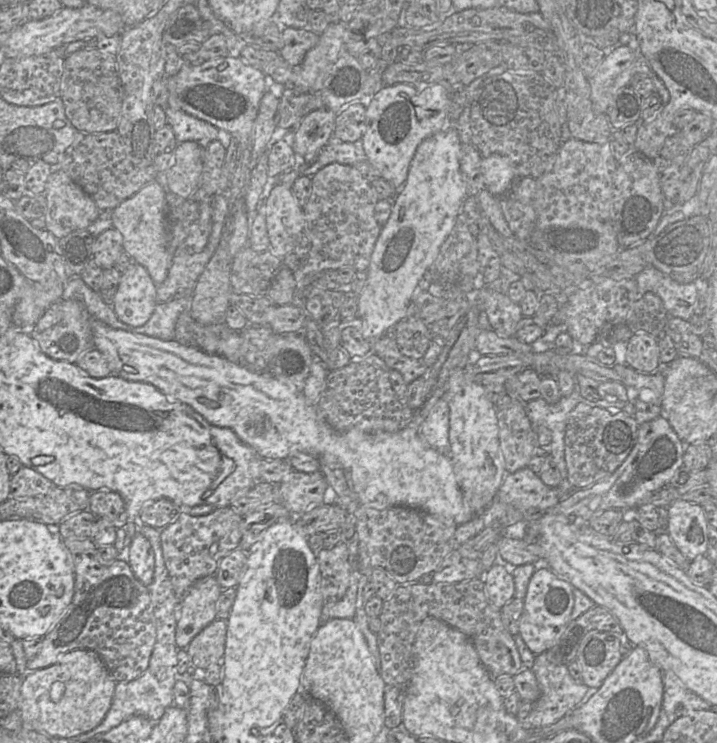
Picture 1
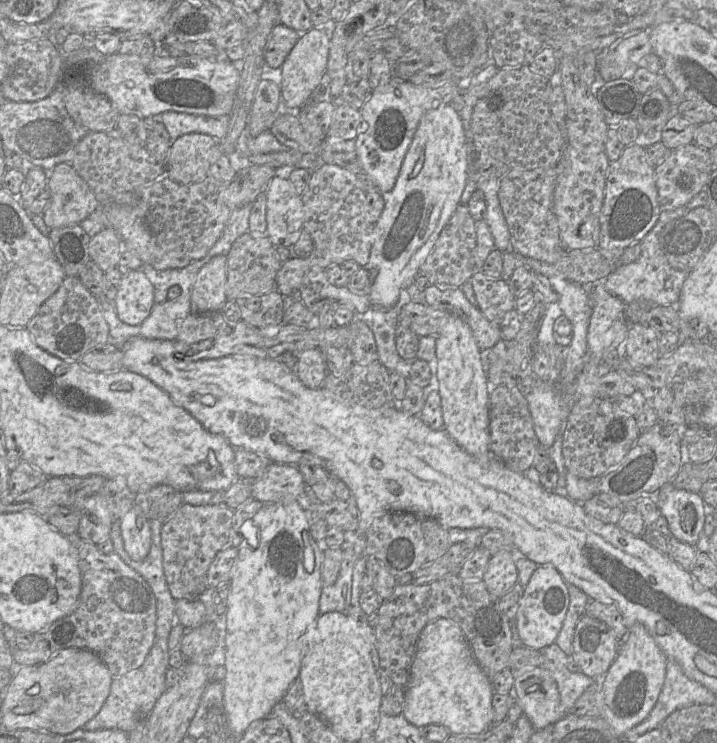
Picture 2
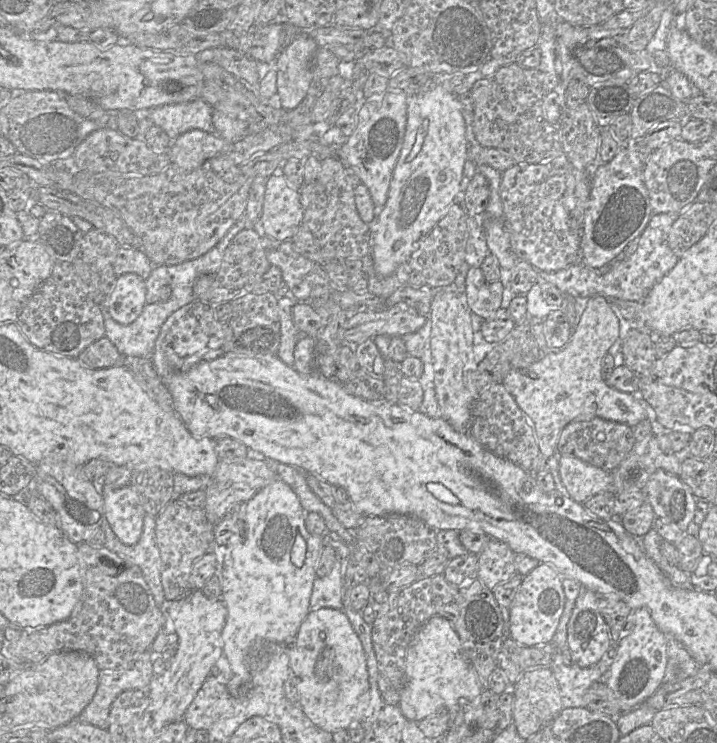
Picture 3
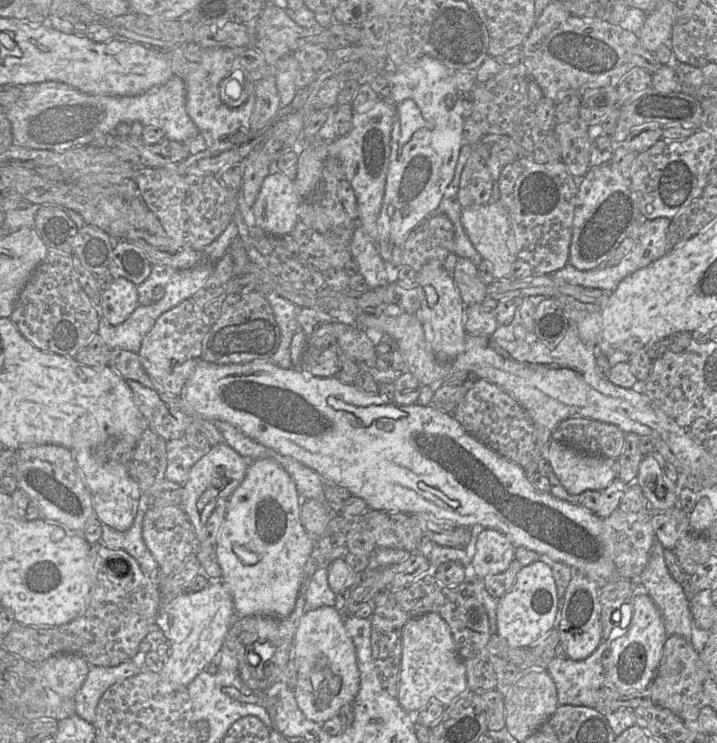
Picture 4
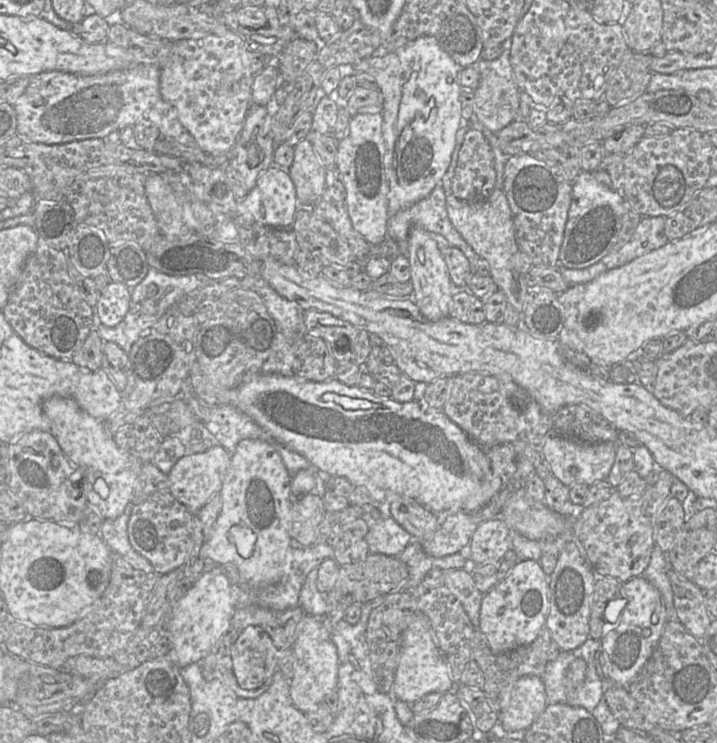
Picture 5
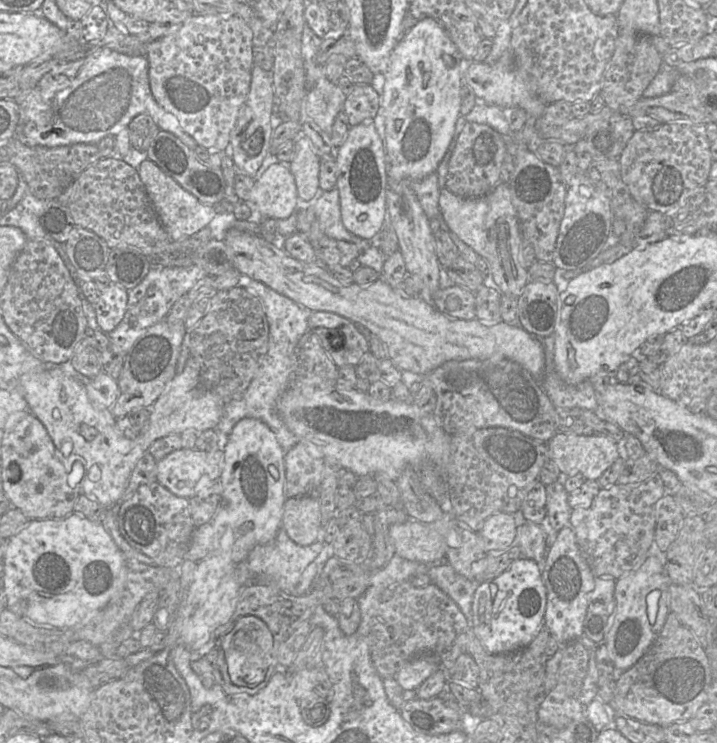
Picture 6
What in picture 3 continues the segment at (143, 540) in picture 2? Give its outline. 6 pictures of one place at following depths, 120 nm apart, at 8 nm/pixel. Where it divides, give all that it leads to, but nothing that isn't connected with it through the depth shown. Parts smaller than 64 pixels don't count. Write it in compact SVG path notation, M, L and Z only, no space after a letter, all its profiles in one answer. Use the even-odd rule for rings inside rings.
M131 486L119 489L100 488L104 501L105 519L119 540L134 545L141 538L146 512Z

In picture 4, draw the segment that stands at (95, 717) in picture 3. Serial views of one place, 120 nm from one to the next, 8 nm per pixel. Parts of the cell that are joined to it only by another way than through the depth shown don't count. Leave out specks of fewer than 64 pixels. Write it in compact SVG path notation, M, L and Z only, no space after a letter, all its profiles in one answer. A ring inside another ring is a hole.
M138 651L132 658L133 660L127 660L116 666L90 665L86 680L74 697L75 714L93 724L98 702L104 692L114 683L146 670L144 666L145 654Z

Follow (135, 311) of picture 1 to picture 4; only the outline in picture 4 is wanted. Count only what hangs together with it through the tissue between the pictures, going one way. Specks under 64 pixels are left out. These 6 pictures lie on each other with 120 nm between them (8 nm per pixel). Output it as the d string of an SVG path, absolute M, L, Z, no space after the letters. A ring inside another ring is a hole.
M123 277L114 279L111 286L103 292L102 302L100 305L104 317L112 326L122 324L130 317L130 315L139 305L137 286L133 282Z

